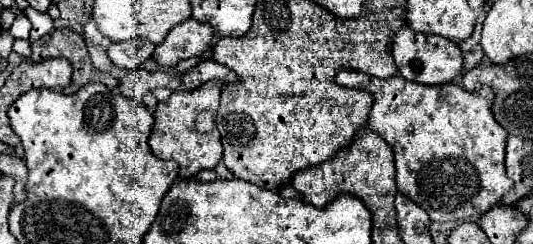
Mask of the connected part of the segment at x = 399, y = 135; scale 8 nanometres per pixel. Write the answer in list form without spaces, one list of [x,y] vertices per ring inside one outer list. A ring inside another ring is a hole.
[[[349,69],[339,71],[335,75],[335,81],[341,87],[353,87],[373,95],[367,127],[383,137],[395,153],[395,179],[399,185],[399,193],[407,195],[413,203],[423,207],[429,213],[431,221],[469,221],[477,215],[487,213],[495,203],[503,199],[507,191],[513,189],[513,181],[507,177],[505,171],[507,131],[493,117],[493,91],[489,87],[481,87],[479,93],[467,93],[463,87],[453,83],[447,83],[443,87],[427,87],[405,81],[399,75],[377,79]]]

